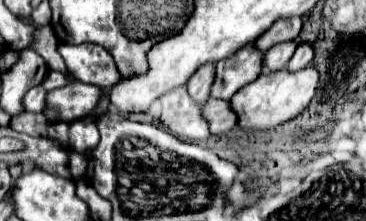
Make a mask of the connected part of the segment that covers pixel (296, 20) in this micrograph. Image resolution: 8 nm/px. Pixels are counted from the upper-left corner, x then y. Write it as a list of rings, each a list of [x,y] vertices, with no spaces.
[[[292,17],[292,19],[282,19],[276,21],[270,31],[266,31],[264,35],[260,35],[260,39],[256,39],[256,47],[264,53],[270,47],[274,47],[276,43],[284,43],[284,41],[294,41],[298,37],[302,29],[302,19],[300,17]]]

